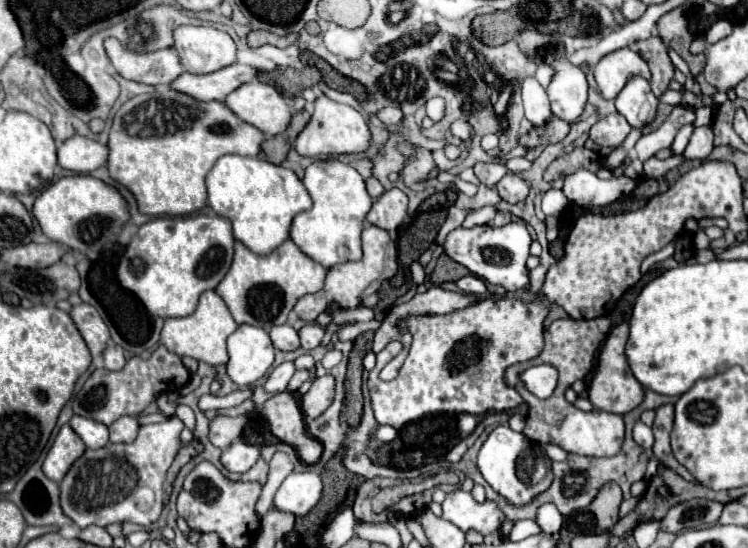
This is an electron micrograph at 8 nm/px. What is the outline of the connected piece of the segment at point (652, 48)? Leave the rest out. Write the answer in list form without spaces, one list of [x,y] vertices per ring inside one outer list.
[[[654,35],[648,41],[636,41],[634,45],[630,45],[630,49],[640,53],[640,57],[648,63],[648,67],[652,71],[652,79],[650,79],[652,93],[656,97],[660,97],[668,89],[668,85],[674,77],[674,65],[670,61],[668,47],[664,45],[662,37]]]

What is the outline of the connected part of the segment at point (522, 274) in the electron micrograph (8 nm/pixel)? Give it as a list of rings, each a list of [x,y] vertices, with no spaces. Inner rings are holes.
[[[508,223],[504,227],[490,227],[490,225],[476,225],[472,229],[454,229],[444,247],[444,253],[454,259],[456,263],[468,267],[476,277],[488,281],[490,285],[500,285],[508,293],[516,291],[528,291],[530,289],[530,277],[526,261],[530,257],[530,233],[520,223]]]

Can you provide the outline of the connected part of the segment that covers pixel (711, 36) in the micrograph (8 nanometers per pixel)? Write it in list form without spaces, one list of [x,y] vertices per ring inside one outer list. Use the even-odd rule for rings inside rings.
[[[712,25],[706,33],[706,41],[708,41],[708,45],[712,45],[712,43],[728,37],[730,33],[732,33],[732,25]]]

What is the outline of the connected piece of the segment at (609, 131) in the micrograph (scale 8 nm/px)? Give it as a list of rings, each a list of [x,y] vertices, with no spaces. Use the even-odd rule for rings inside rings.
[[[608,115],[602,117],[592,129],[590,129],[590,139],[594,143],[598,143],[600,147],[618,147],[628,133],[632,131],[632,127],[628,125],[628,121],[622,115]]]

